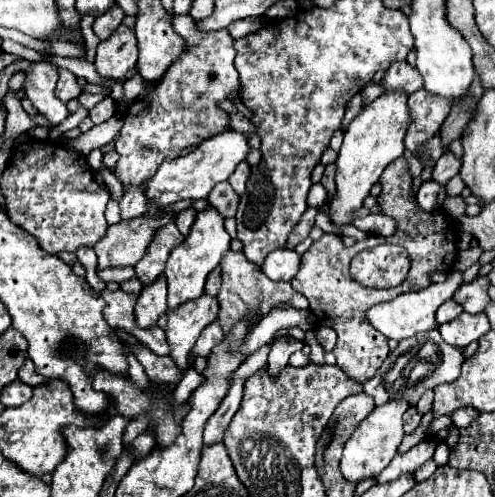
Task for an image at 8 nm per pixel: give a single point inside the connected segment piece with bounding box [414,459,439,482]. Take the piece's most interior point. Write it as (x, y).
(427, 469)

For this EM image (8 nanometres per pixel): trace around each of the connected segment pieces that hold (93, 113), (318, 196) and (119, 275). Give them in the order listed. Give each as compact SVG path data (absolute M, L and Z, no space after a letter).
M108 96L108 98L104 98L100 104L96 104L92 110L90 110L90 120L94 122L94 124L102 124L102 122L106 122L106 120L110 120L112 116L114 116L114 102L112 102L112 98Z
M312 184L310 192L308 192L308 206L314 206L314 208L320 208L328 198L328 192L322 184Z
M104 268L104 270L96 270L96 274L102 282L118 282L118 284L136 276L134 268Z

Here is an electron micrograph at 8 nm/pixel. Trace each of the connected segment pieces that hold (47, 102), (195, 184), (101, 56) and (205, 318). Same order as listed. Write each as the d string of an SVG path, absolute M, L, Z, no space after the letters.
M34 62L26 74L28 74L24 82L26 98L38 108L38 112L52 126L58 126L64 118L68 118L68 108L54 94L58 82L56 66L50 62Z
M226 130L222 134L216 134L214 138L206 138L206 142L198 144L194 152L164 162L154 174L154 178L148 182L146 194L148 198L154 198L160 206L170 206L184 198L192 198L192 200L208 198L210 190L218 182L228 180L234 168L248 156L248 152L250 152L248 138L238 130Z
M122 24L108 40L98 44L94 66L102 78L118 80L124 78L126 72L136 64L136 58L138 48L134 32Z
M204 294L194 302L186 302L182 310L168 314L168 344L170 344L170 358L180 366L186 366L188 350L192 350L200 332L218 318L218 298Z

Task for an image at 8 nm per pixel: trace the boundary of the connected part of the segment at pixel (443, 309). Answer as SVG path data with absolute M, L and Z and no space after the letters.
M446 300L446 302L436 310L436 320L438 320L438 324L444 324L444 322L454 320L460 312L462 312L462 306L460 306L458 302Z

